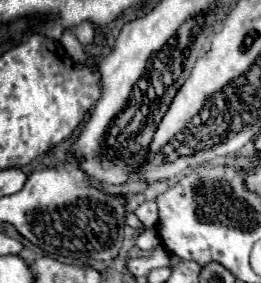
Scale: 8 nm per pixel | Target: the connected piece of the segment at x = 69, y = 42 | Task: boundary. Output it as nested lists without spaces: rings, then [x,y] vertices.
[[[66,29],[64,33],[62,33],[62,39],[60,39],[60,43],[64,45],[64,49],[68,51],[68,55],[74,59],[74,61],[86,61],[86,55],[84,55],[84,49],[80,47],[80,41],[78,41],[78,37],[70,31],[70,29]]]

